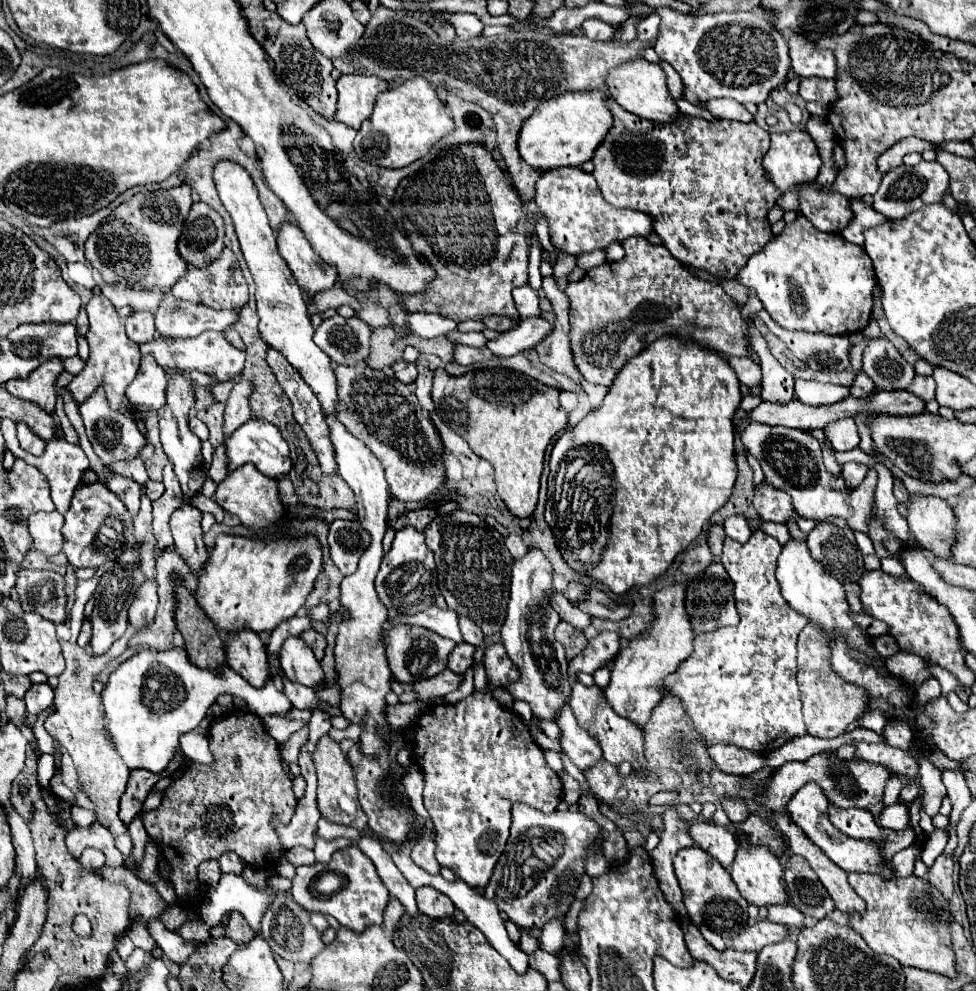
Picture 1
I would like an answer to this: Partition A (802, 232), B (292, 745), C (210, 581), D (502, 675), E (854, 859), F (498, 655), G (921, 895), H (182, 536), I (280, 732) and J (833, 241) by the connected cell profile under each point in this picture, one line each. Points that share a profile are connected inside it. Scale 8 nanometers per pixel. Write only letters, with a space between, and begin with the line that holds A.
A J
B
C
D F
E
G
H
I

